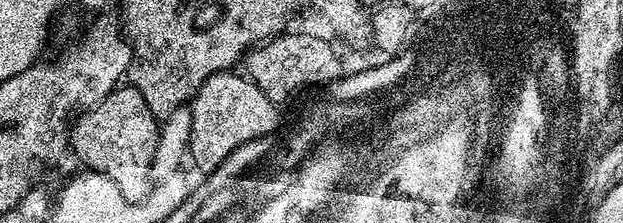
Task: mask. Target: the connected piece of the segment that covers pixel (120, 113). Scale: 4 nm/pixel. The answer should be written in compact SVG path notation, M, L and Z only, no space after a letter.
M120 85L96 107L82 112L74 122L69 127L69 147L72 152L75 150L76 157L83 162L82 166L109 177L109 181L121 189L121 197L125 197L125 201L141 201L141 197L151 189L147 162L150 162L151 148L157 149L161 130L157 116L149 109L145 97L141 97L136 87Z

